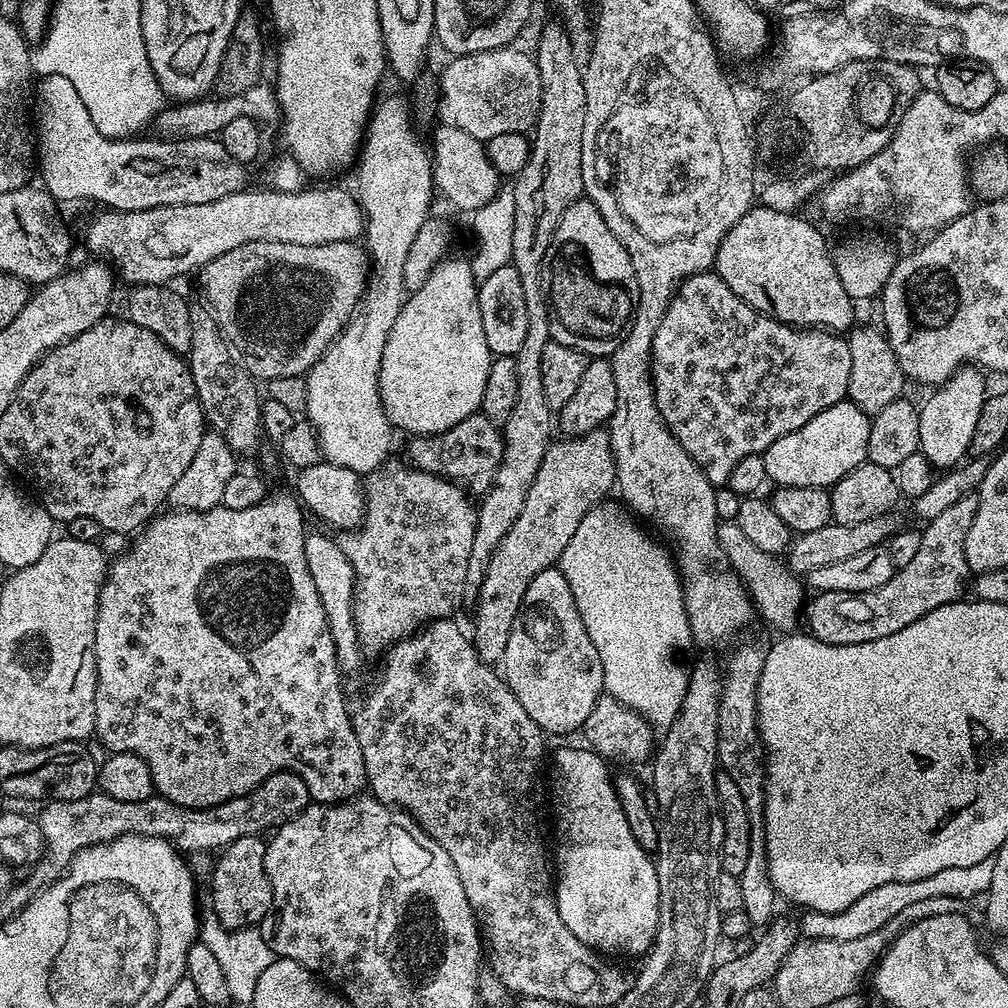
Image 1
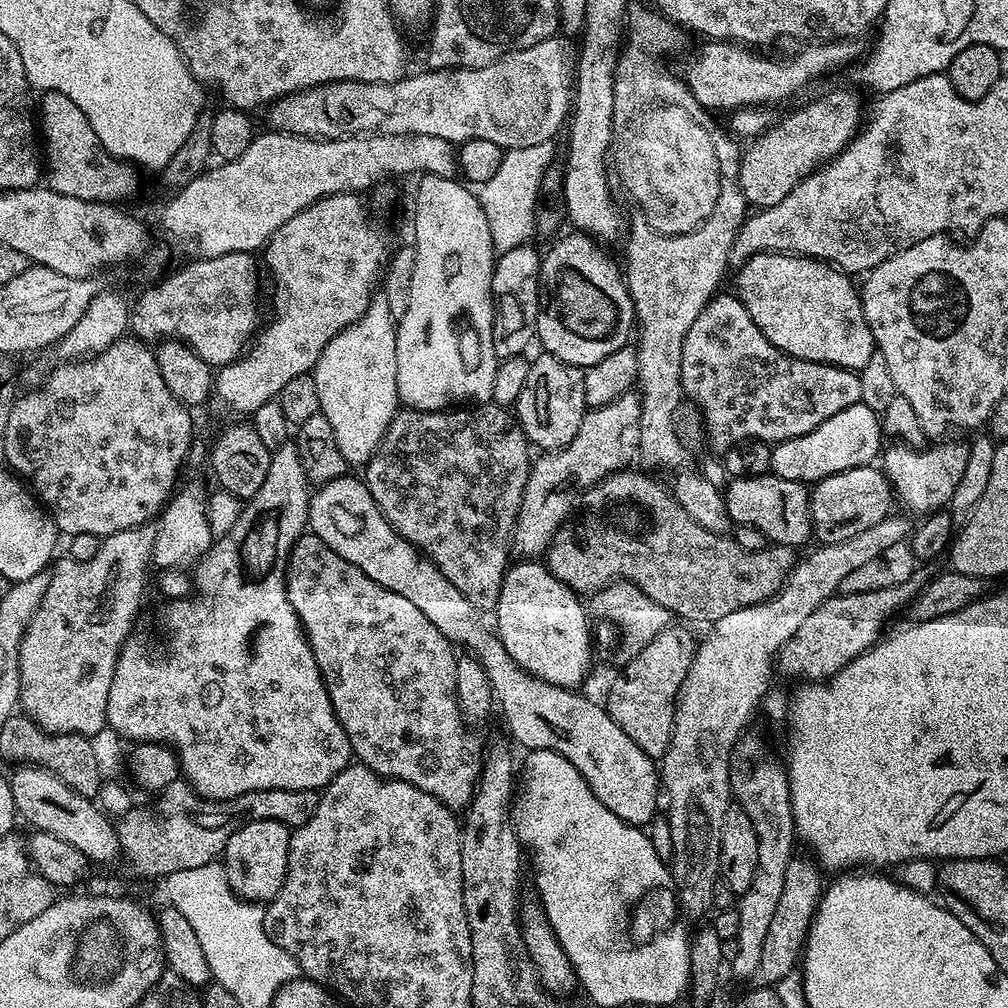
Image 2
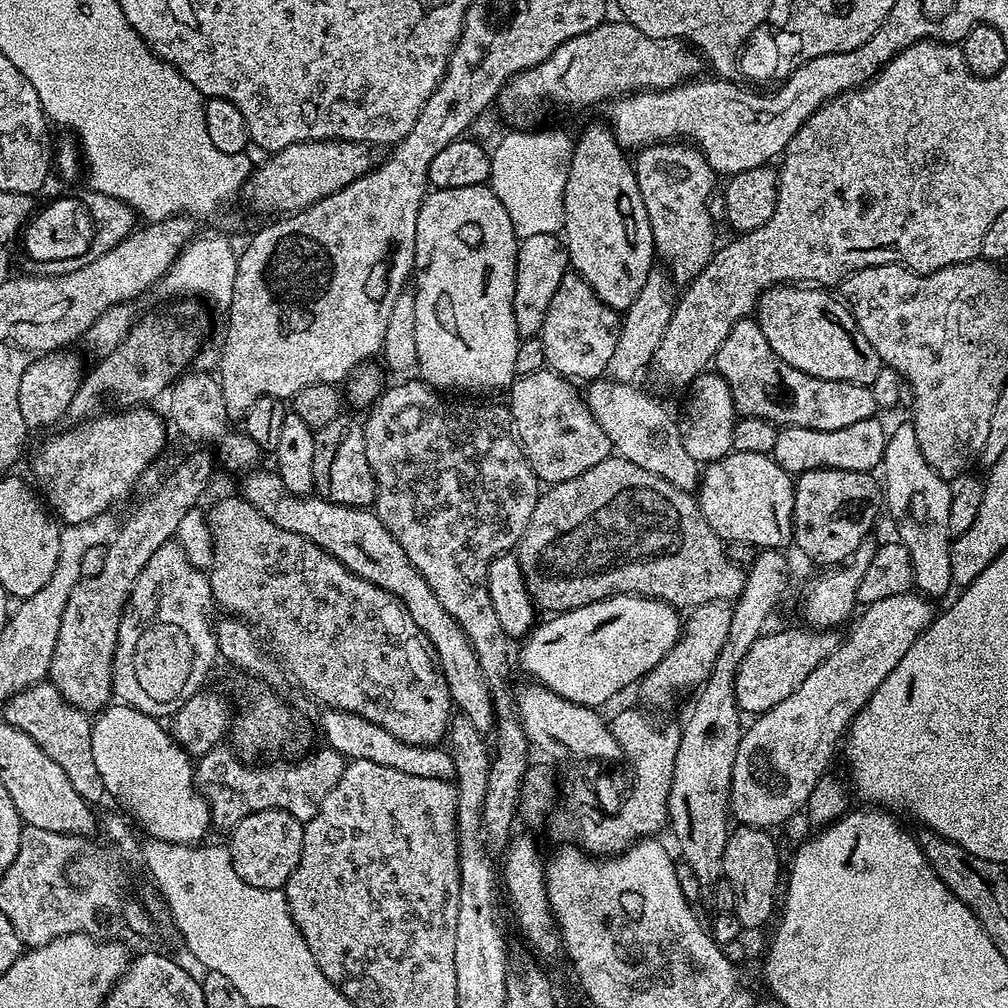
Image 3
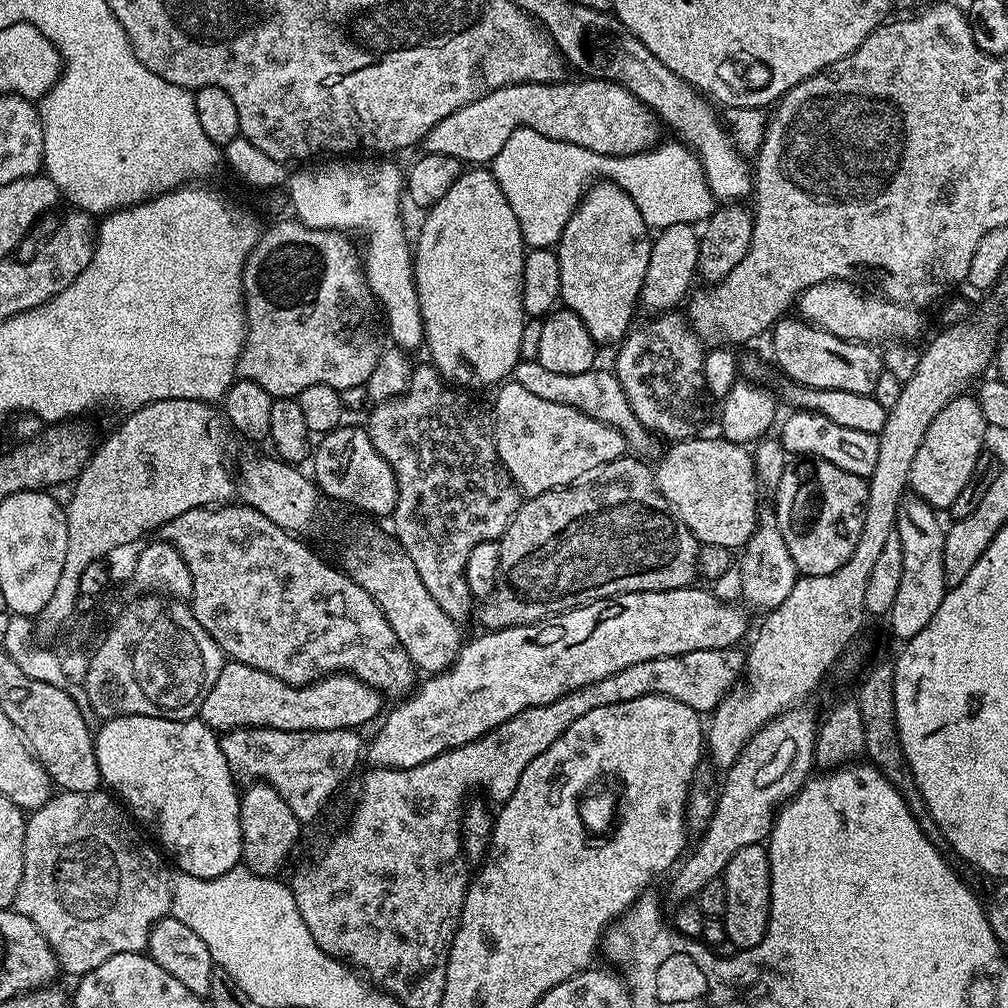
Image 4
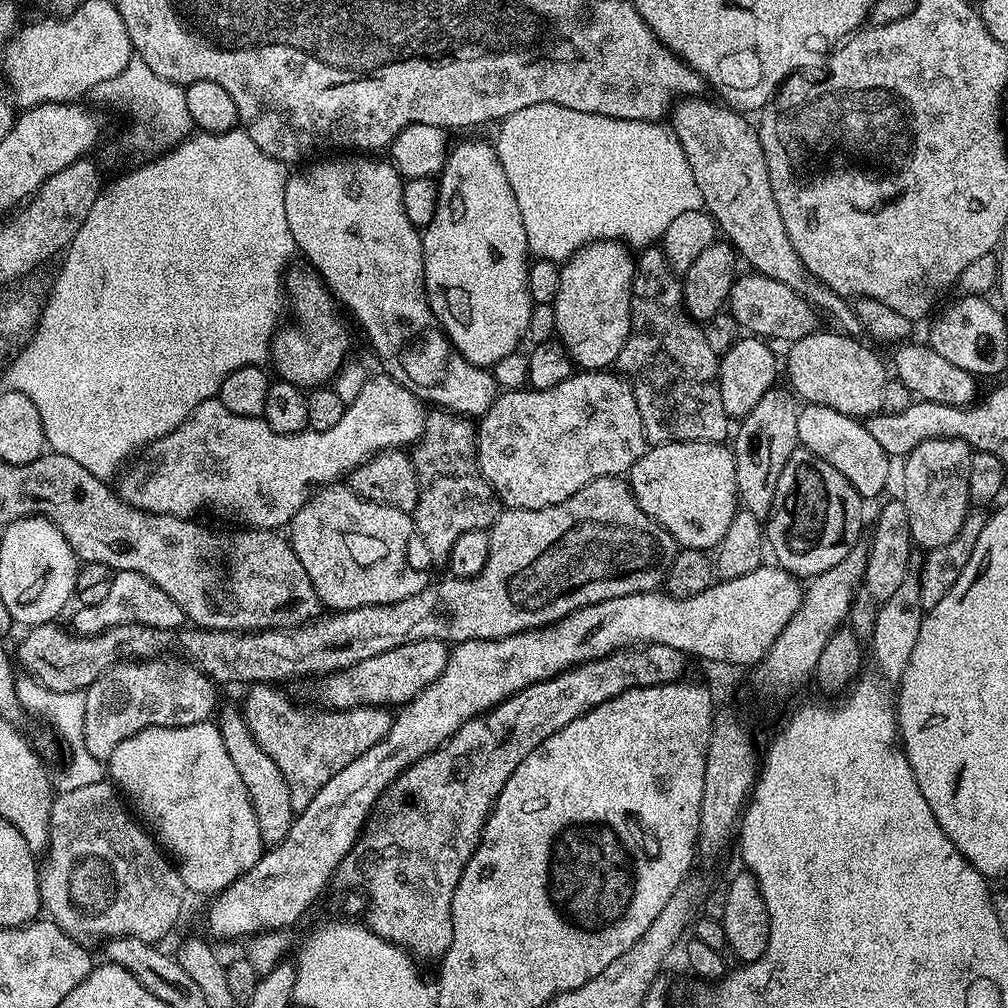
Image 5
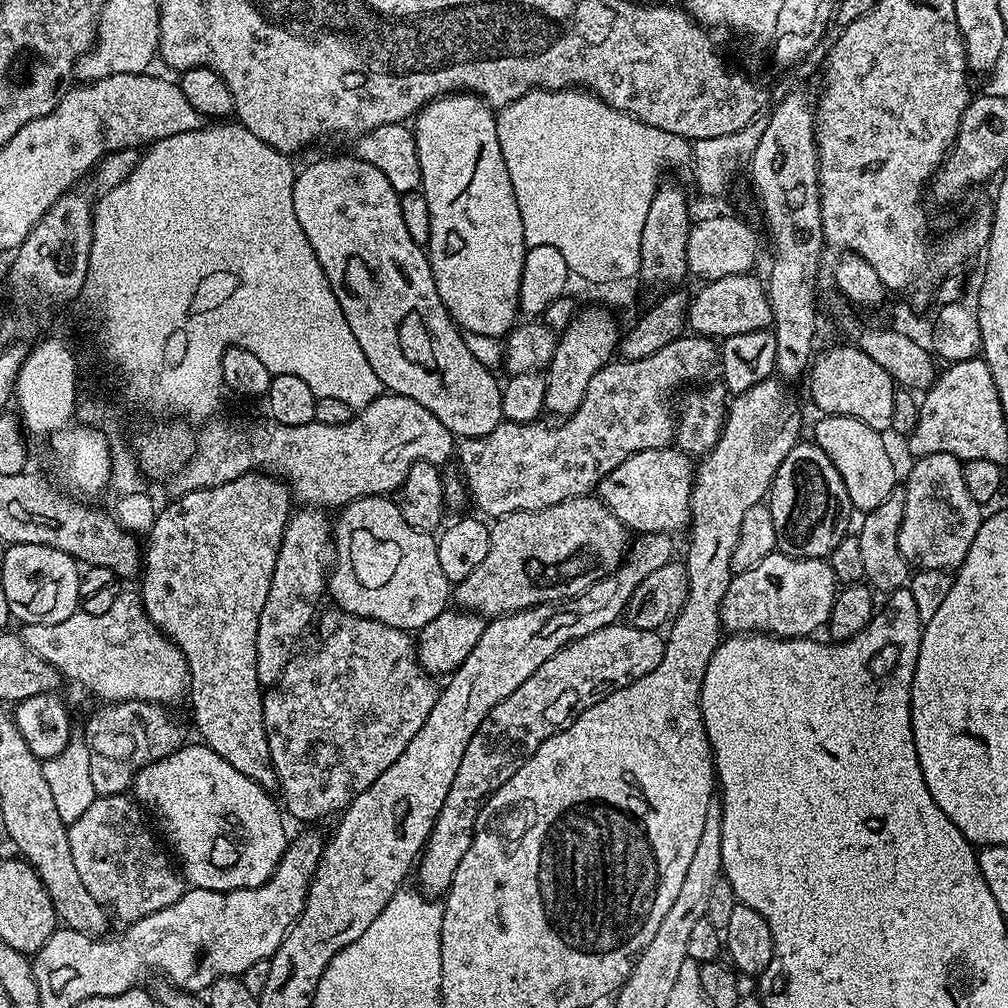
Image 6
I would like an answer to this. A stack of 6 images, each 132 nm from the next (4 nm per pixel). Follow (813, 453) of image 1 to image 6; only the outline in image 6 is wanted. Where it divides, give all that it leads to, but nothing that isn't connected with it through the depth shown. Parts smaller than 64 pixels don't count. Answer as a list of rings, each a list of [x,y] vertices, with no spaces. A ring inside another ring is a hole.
[[[824,414],[819,419],[814,442],[823,450],[826,458],[834,462],[834,470],[838,470],[846,486],[846,494],[853,509],[857,513],[867,514],[882,506],[882,502],[886,502],[886,498],[890,498],[890,494],[898,486],[896,464],[888,453],[885,437],[870,426],[866,426],[866,422],[858,422],[858,418]]]

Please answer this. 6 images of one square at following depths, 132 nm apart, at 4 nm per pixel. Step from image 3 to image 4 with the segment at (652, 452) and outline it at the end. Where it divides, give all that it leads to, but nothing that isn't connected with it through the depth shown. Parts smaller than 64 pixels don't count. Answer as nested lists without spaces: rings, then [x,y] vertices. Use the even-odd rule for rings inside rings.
[[[520,359],[512,369],[511,379],[518,386],[530,390],[530,394],[546,398],[546,402],[562,402],[564,406],[582,409],[590,418],[598,418],[598,422],[606,422],[615,428],[631,447],[633,444],[636,448],[648,448],[652,444],[653,437],[648,429],[640,425],[634,410],[630,410],[630,402],[618,382],[615,371],[593,370],[582,374],[554,374],[554,370],[546,370],[537,359]]]

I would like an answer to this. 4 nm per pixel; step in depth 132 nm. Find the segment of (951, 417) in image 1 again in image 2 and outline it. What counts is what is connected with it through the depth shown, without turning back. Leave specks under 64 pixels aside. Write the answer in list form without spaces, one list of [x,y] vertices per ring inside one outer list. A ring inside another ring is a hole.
[[[956,438],[933,443],[917,450],[903,442],[893,443],[893,448],[885,447],[882,452],[882,471],[892,484],[893,493],[909,508],[907,511],[931,514],[941,511],[951,501],[954,489],[958,486],[966,470],[968,444],[959,444]]]

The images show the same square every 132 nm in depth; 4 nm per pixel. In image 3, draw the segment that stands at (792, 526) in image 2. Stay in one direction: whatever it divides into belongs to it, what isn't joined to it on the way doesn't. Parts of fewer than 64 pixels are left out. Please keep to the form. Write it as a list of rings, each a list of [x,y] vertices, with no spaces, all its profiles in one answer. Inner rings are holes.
[[[731,451],[728,455],[722,457],[721,460],[709,463],[703,469],[700,483],[698,485],[698,503],[700,512],[706,518],[706,522],[710,526],[710,530],[714,530],[714,534],[718,534],[721,540],[731,543],[748,543],[752,544],[759,550],[784,550],[787,544],[793,543],[792,538],[792,519],[794,518],[794,490],[796,485],[793,477],[786,471],[782,470],[782,466],[778,466],[778,462],[774,462],[769,454],[746,454],[745,452]]]

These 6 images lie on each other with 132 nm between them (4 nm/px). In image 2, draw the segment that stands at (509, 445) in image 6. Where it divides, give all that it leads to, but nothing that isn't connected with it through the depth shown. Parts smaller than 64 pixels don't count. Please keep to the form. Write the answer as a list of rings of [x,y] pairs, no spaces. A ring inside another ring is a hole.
[[[540,354],[530,363],[530,375],[526,377],[526,386],[522,386],[522,394],[518,394],[514,415],[529,445],[536,447],[537,444],[540,450],[555,450],[566,447],[570,438],[578,434],[578,426],[582,426],[587,408],[584,369]]]

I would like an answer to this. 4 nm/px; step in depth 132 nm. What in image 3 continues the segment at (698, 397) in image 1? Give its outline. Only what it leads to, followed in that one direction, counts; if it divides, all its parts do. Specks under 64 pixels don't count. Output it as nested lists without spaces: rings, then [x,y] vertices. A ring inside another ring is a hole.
[[[755,319],[739,320],[726,334],[726,342],[718,350],[714,361],[714,371],[726,380],[733,396],[733,405],[741,417],[753,416],[777,426],[785,428],[809,428],[810,430],[843,430],[846,426],[854,426],[854,422],[866,422],[877,415],[871,387],[854,382],[834,382],[826,378],[814,378],[814,374],[802,374],[802,370],[794,370],[774,350],[770,350],[770,342],[766,342],[766,334],[757,326]]]

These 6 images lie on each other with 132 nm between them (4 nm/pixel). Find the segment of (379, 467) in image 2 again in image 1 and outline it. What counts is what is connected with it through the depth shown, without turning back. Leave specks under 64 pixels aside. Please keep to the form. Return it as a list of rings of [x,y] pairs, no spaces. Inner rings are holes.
[[[483,412],[462,418],[458,426],[439,432],[437,436],[414,436],[407,441],[408,456],[413,468],[420,468],[435,476],[444,476],[472,494],[483,494],[490,490],[494,474],[502,462],[504,434],[501,425],[490,422]]]

